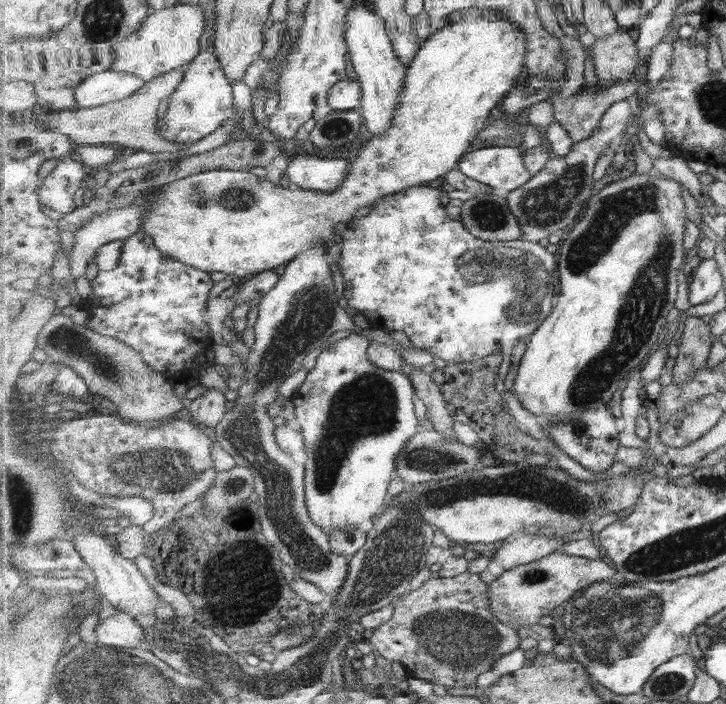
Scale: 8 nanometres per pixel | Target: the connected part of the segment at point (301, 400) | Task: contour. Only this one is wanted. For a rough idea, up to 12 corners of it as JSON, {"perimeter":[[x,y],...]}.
{"perimeter":[[352,333],[294,391],[306,502],[333,529],[387,506],[421,430],[410,376]]}

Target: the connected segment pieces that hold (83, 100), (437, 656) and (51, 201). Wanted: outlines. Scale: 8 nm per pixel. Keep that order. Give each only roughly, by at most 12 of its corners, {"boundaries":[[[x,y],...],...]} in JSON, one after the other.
{"boundaries":[[[109,70],[85,78],[77,108],[135,94],[146,82]],[[467,571],[430,578],[367,634],[407,675],[478,683],[521,646]],[[65,156],[39,188],[41,204],[73,212],[75,192],[89,173]]]}

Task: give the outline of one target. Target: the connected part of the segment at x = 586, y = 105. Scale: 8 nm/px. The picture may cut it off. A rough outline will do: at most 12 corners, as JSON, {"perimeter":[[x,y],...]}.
{"perimeter":[[645,73],[604,92],[551,97],[574,143],[594,136],[605,112],[646,84]]}

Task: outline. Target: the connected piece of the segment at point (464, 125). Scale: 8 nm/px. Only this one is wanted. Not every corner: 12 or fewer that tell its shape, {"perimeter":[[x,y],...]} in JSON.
{"perimeter":[[461,10],[337,191],[209,170],[147,195],[168,257],[236,280],[458,168],[527,36]]}

